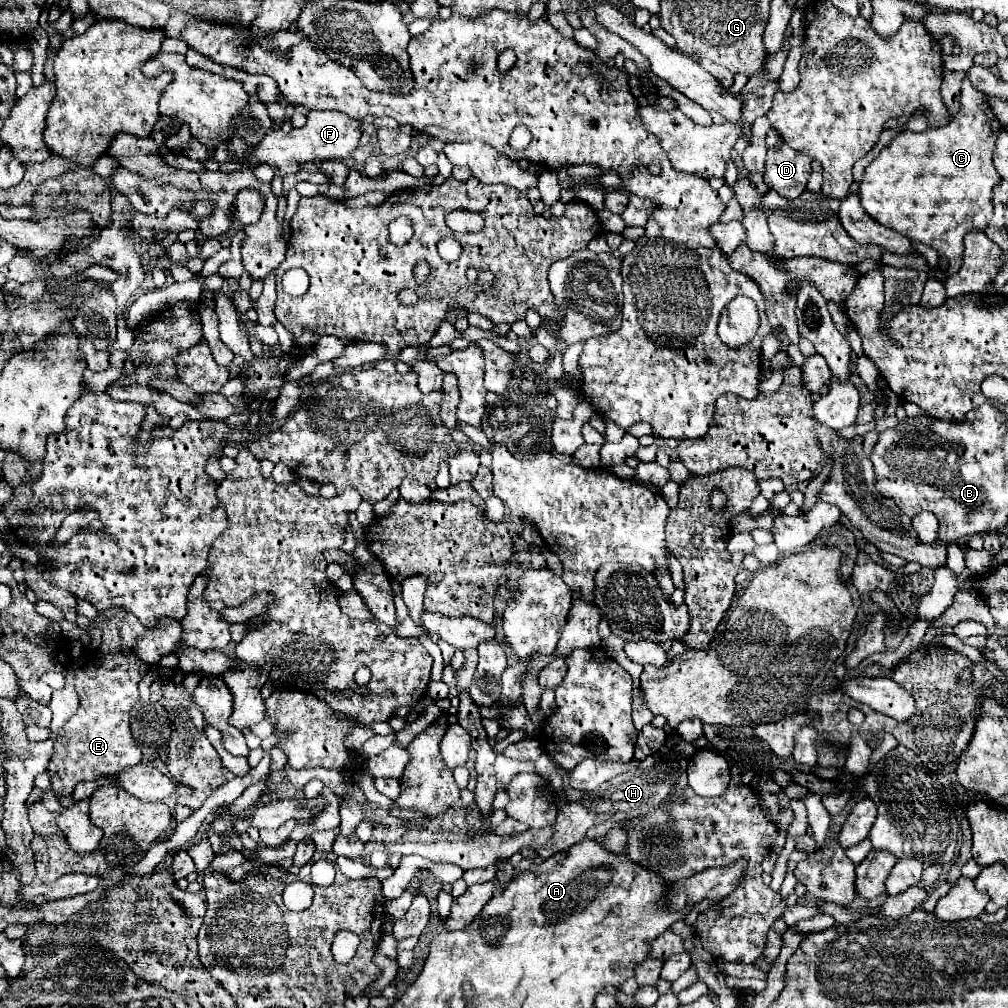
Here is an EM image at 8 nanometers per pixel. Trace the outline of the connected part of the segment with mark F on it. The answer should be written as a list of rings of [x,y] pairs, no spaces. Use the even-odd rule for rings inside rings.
[[[309,112],[307,114],[307,124],[303,128],[293,128],[291,132],[283,132],[283,130],[269,130],[263,140],[251,148],[251,152],[245,152],[249,146],[241,136],[235,136],[229,142],[229,150],[235,152],[237,164],[255,168],[261,164],[269,164],[273,168],[275,174],[279,174],[281,178],[289,176],[289,174],[297,174],[301,170],[301,164],[305,162],[323,162],[323,160],[343,160],[345,156],[349,156],[359,142],[361,136],[361,120],[343,116],[341,112]]]

